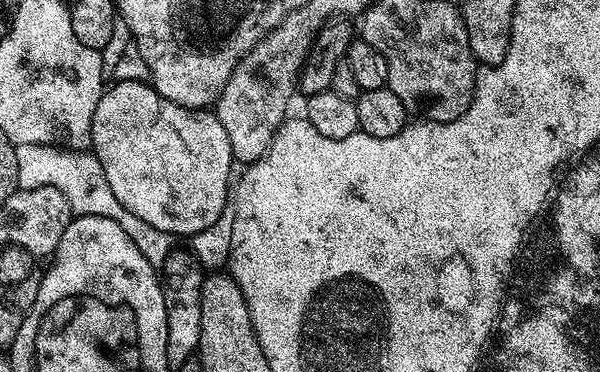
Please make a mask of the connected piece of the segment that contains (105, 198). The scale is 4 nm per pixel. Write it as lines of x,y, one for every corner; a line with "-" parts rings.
44,143
42,145
24,144
16,147
18,161
18,182
20,189
42,188
52,186
66,196
70,210
75,217
82,215
100,215
114,220
130,237
134,246
150,265
163,267
166,256
174,246
173,235
153,228
144,220
139,220
128,209
119,204
117,198
110,192
110,184
106,181
102,164
95,154
88,150
67,148
58,144

